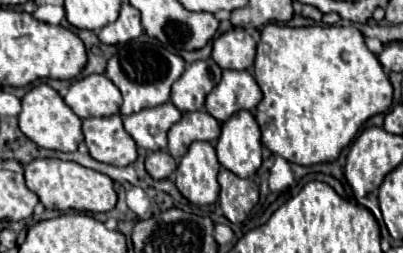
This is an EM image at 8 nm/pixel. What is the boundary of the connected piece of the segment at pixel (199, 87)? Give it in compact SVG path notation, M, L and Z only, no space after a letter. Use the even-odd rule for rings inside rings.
M212 58L188 64L184 74L172 84L172 104L180 112L202 110L206 94L220 82L220 76L222 70Z

